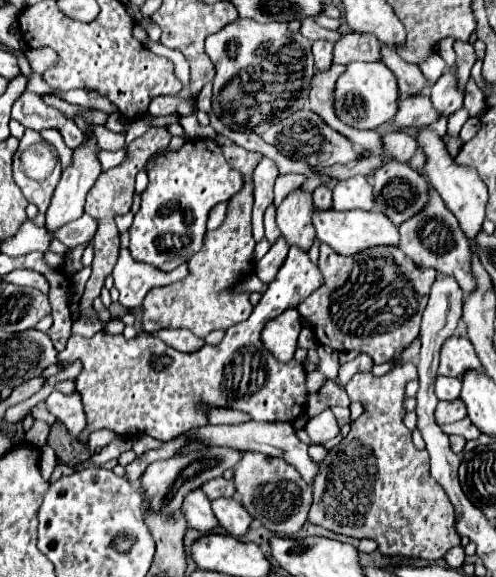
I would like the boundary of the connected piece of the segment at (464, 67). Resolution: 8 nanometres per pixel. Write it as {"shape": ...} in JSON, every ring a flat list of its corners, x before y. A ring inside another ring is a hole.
{"shape":[[456,41,454,43,454,51,456,51,456,81,458,81,458,89,462,93,466,93,466,83,470,79,470,69,472,69,472,65,476,61,474,47,470,43]]}

